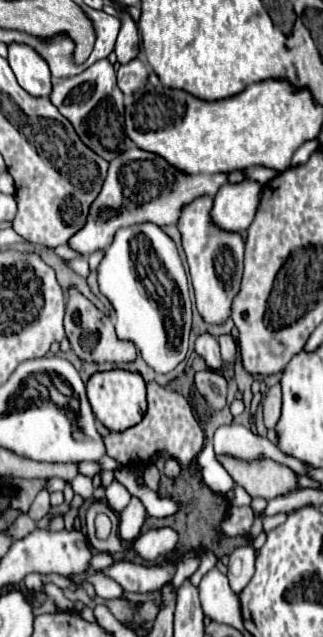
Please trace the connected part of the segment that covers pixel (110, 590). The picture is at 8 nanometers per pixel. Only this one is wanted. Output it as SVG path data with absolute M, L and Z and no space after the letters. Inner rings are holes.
M80 572L80 574L70 574L68 580L72 580L74 584L92 584L96 588L96 594L104 600L112 600L112 598L122 598L124 596L124 588L112 580L110 576L106 576L104 572Z

